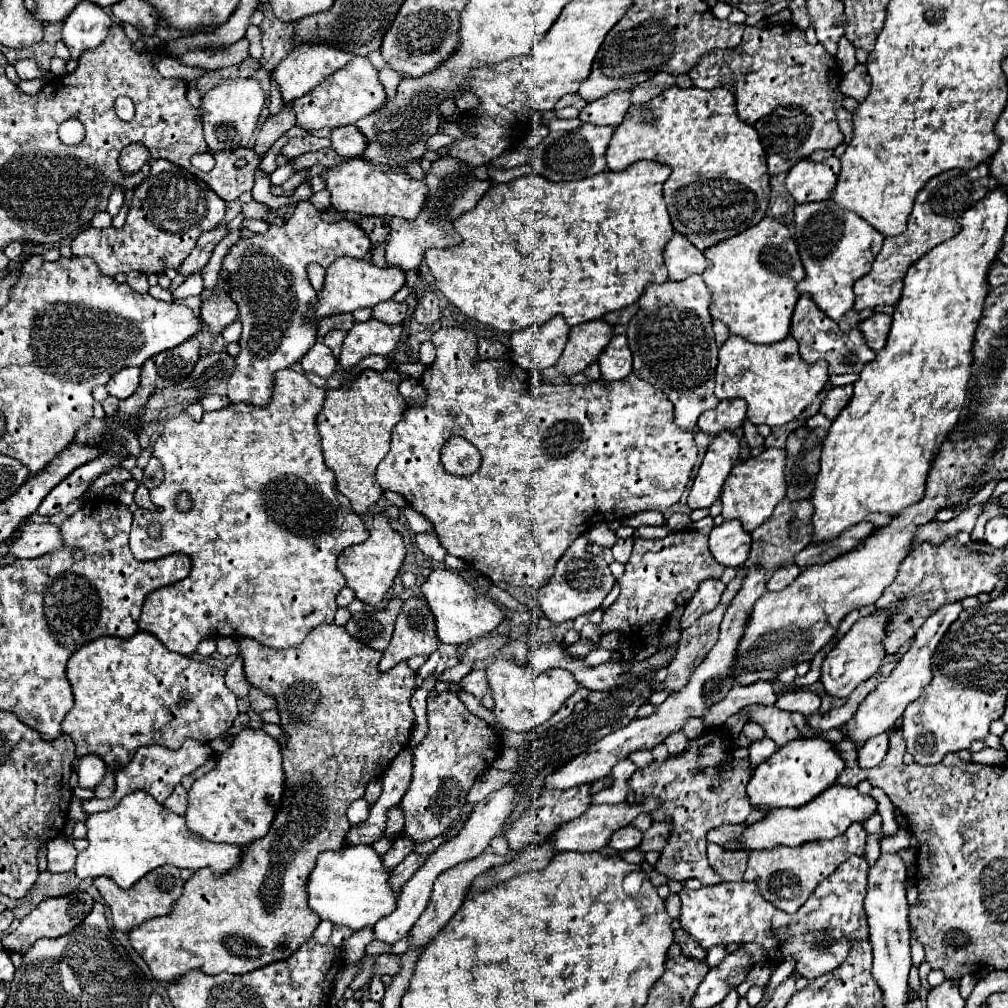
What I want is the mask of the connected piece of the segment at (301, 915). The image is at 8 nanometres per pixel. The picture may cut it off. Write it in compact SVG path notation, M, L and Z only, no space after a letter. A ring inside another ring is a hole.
M319 625L303 643L289 649L273 649L249 637L241 637L239 655L245 665L247 681L279 701L277 711L281 715L281 725L289 735L287 747L281 751L287 775L285 795L269 833L261 841L253 841L245 847L243 861L233 873L213 877L209 869L195 871L183 885L183 893L177 903L173 903L171 913L149 919L129 931L131 947L149 965L155 981L167 985L195 969L201 969L205 975L219 975L223 971L243 975L255 971L273 961L287 959L313 935L321 919L307 907L305 877L309 877L321 851L341 849L345 845L343 841L349 831L347 807L363 797L371 779L387 771L393 757L407 747L413 729L415 713L409 699L415 691L415 673L407 663L381 673L377 669L381 653L353 639L341 625Z

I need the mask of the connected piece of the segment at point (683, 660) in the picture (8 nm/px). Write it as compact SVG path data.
M745 565L743 567L739 567L739 575L727 585L727 589L725 589L725 593L723 593L723 597L721 597L721 601L719 601L719 605L711 611L711 613L707 613L707 615L701 615L691 627L687 627L687 629L683 629L681 631L681 639L679 639L679 643L677 643L677 655L675 655L675 659L669 663L669 675L667 675L667 679L663 681L663 691L665 693L669 693L669 695L673 695L673 693L677 693L677 691L681 691L685 685L687 685L687 681L691 679L691 675L693 675L693 671L701 665L701 661L707 657L707 653L713 649L713 645L717 643L717 637L719 637L719 623L721 623L721 617L723 617L723 613L725 613L725 609L729 607L729 601L733 599L733 593L737 593L737 589L741 587L741 577L743 577L743 569L745 569Z

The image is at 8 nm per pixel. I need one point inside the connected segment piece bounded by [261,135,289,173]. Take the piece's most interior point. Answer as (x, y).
(268, 163)

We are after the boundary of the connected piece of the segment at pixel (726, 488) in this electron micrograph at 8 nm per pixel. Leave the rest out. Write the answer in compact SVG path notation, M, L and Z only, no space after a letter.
M765 449L763 457L751 457L743 463L737 463L723 485L721 515L725 519L739 519L743 523L743 529L749 533L757 529L761 523L765 523L771 517L775 505L785 497L787 485L785 485L783 469L785 469L783 449Z

